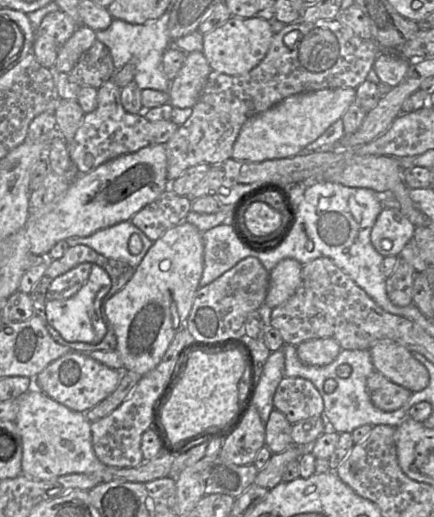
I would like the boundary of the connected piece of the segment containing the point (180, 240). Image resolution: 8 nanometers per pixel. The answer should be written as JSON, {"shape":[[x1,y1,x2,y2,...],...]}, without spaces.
{"shape":[[185,220,154,241,132,278,104,304,125,371,143,376,161,361,174,336,186,328,204,266,202,232]]}

